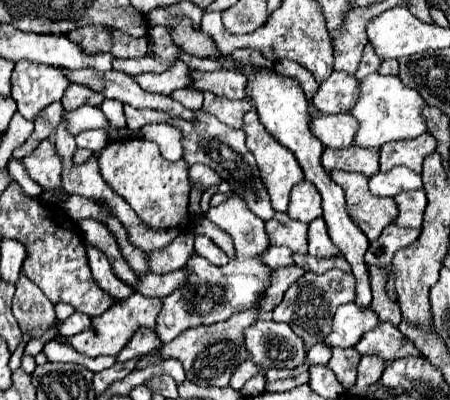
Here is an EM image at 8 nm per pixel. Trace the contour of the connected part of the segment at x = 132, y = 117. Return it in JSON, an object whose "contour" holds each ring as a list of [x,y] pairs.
{"contour":[[[125,104],[125,118],[127,118],[127,128],[131,132],[137,132],[141,126],[149,122],[169,122],[171,124],[171,118],[167,118],[167,114],[159,114],[155,110],[137,110],[129,104]]]}

